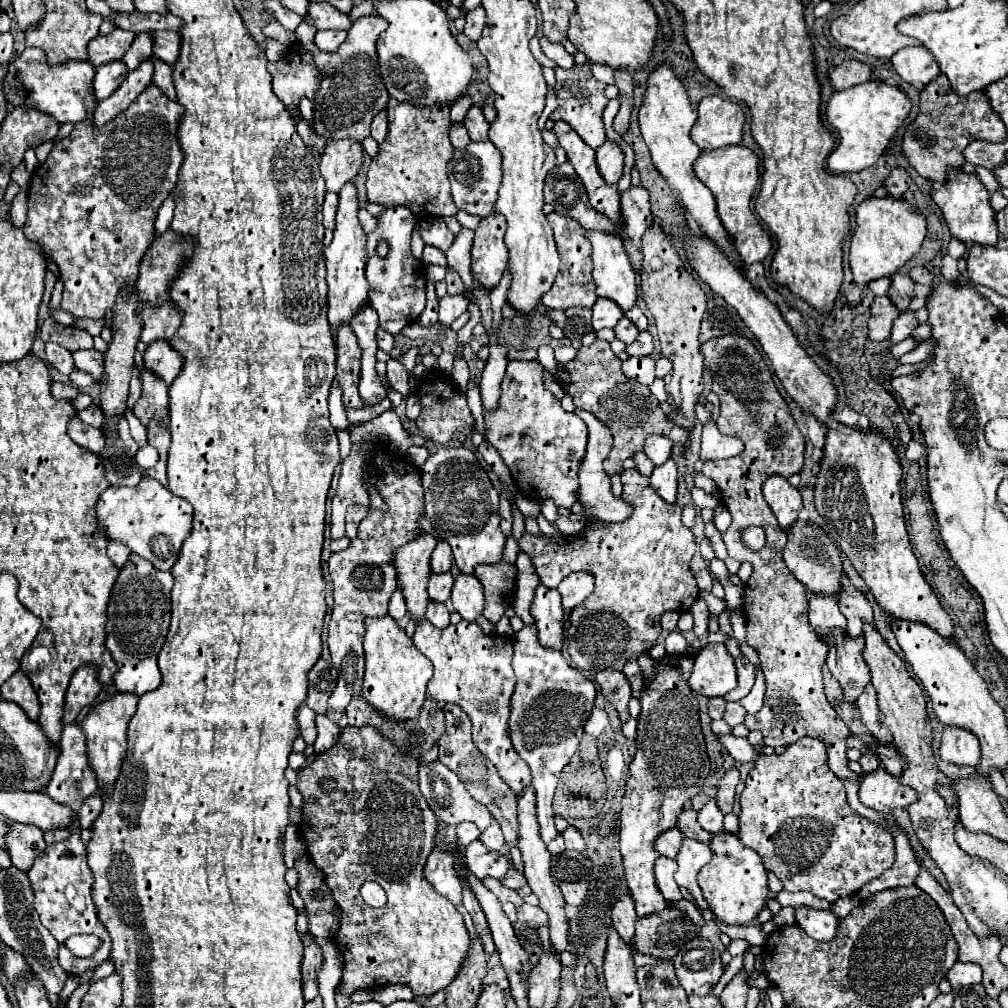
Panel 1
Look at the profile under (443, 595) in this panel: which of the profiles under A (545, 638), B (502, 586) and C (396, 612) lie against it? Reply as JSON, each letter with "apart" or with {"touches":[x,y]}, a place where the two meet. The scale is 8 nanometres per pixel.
{"A":"apart","B":"apart","C":"apart"}

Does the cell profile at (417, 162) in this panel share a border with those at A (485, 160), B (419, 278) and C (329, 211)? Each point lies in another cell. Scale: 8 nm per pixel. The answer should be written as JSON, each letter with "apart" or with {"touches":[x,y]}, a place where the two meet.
{"A":{"touches":[449,181]},"B":{"touches":[407,208]},"C":"apart"}

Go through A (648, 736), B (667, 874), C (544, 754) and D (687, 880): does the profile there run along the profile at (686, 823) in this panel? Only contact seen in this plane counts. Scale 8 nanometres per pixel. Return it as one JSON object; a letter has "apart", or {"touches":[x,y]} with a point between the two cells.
{"A":{"touches":[678,812]},"B":"apart","C":"apart","D":{"touches":[696,839]}}

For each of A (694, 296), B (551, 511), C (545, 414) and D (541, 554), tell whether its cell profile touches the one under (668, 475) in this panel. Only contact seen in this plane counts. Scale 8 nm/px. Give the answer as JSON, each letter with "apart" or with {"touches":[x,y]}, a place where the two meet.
{"A":"apart","B":"apart","C":"apart","D":{"touches":[658,494]}}

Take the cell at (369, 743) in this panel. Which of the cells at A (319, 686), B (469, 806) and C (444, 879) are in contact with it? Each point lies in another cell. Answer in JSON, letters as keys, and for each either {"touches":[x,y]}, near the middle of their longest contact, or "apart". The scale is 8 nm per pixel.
{"A":"apart","B":{"touches":[424,796]},"C":{"touches":[431,884]}}

